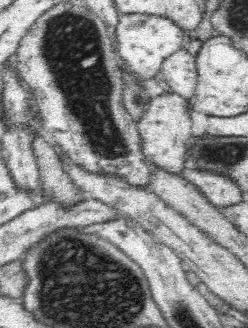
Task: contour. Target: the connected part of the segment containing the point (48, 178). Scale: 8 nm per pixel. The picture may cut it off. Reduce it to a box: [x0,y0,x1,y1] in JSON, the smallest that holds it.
[32,136,88,205]

